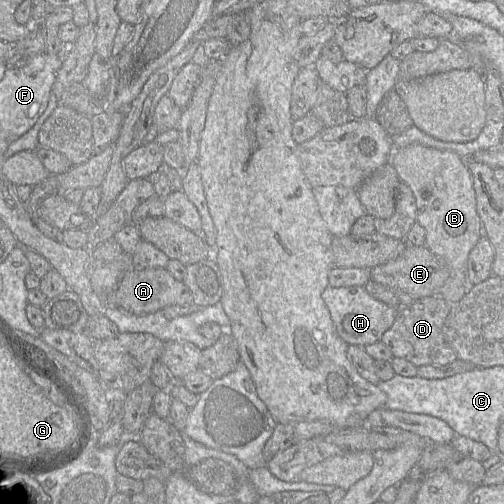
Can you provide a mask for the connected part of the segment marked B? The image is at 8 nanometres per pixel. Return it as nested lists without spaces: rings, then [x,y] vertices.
[[[408,145],[392,153],[390,163],[395,168],[401,182],[407,184],[415,197],[416,221],[425,229],[425,245],[433,254],[448,265],[450,275],[439,291],[439,297],[450,303],[457,303],[469,290],[467,261],[470,251],[483,234],[481,220],[476,210],[476,198],[468,165],[462,157],[448,150]]]

